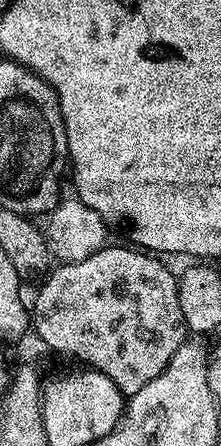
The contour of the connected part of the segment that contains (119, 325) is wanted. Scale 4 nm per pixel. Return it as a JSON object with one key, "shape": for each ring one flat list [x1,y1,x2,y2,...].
{"shape":[[105,245,98,253,94,253,87,259,77,263,60,263,53,266,47,272,44,280,48,280,41,285,40,292,36,295,36,300,30,303,30,327,33,332,36,330,37,337,50,350,57,351,60,355,69,355,70,358,77,359,80,362,77,364,83,365,85,368,106,373,106,377,110,377,110,381,114,381,114,385,118,385,118,389,127,397,138,393,138,389,142,389,142,385,148,384,149,381,154,381,154,377,158,377,158,373,162,373,162,369,166,369,170,357,174,357,176,350,186,341,186,328,182,317,182,305,178,301,178,280,170,275,165,266,160,264,159,258,155,254,143,249,137,249,132,245,127,245,128,247,112,246]]}

